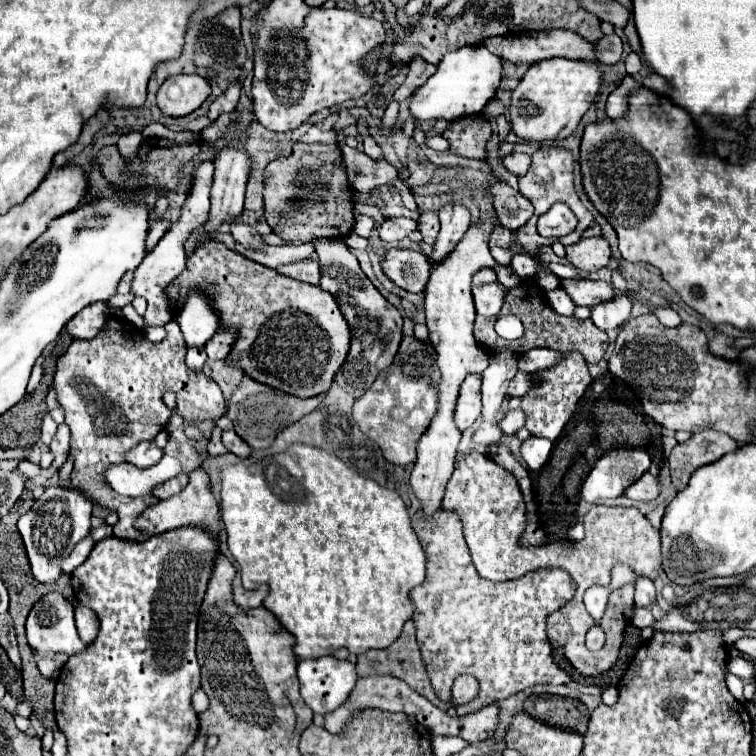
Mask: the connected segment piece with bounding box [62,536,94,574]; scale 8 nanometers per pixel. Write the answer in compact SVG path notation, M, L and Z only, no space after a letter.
M86 536L84 542L80 542L80 544L72 550L72 554L62 562L62 570L64 570L66 574L72 574L72 572L74 572L74 570L88 558L92 546L94 546L94 542L90 540L90 536Z

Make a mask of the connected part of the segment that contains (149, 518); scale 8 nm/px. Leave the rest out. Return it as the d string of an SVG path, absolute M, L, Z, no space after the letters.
M194 470L190 474L190 482L188 486L168 498L168 500L160 500L156 506L150 506L148 510L144 510L144 514L140 514L140 518L134 524L140 532L146 534L164 534L168 530L176 530L176 528L184 528L184 526L196 526L196 528L204 528L214 540L218 540L220 534L220 516L218 516L218 502L214 498L214 494L210 492L210 478L204 470Z

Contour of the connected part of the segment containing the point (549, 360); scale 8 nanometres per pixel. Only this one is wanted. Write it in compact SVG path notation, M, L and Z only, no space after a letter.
M530 350L524 356L518 358L518 368L524 372L540 372L546 370L548 366L556 366L562 358L566 358L566 354L556 352L556 350Z

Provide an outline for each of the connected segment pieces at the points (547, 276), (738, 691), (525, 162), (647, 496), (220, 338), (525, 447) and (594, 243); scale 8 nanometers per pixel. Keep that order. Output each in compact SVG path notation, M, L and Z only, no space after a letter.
M548 268L540 270L540 272L536 274L536 280L538 280L538 284L540 284L544 290L556 290L556 288L560 286L560 278L554 276Z
M728 672L725 675L725 681L726 681L728 690L734 696L734 698L740 702L744 702L745 700L742 699L744 684L741 678Z
M512 152L512 154L504 156L502 162L504 162L504 166L506 166L512 174L516 174L516 176L526 174L526 170L530 168L530 156L518 154L518 152Z
M646 472L634 484L630 484L628 490L624 490L624 496L630 500L648 502L648 500L654 500L658 496L658 492L660 492L660 484L658 484L656 476Z
M222 330L214 338L210 338L208 344L204 346L208 358L210 360L222 360L222 358L226 358L226 354L230 352L230 348L234 344L234 336L236 336L234 330Z
M534 436L522 442L522 458L530 470L540 470L548 462L552 444L554 442L548 438L534 438Z
M582 238L578 244L566 246L566 260L584 272L596 272L610 262L610 246L604 238Z

